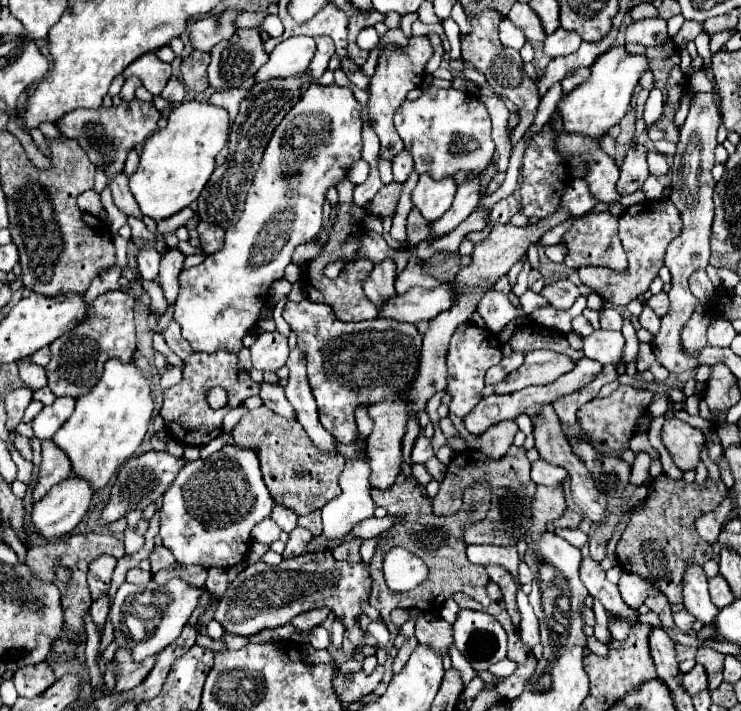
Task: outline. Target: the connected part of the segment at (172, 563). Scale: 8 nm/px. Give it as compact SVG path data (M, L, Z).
M155 547L155 551L151 553L150 557L151 571L157 573L159 569L169 569L169 567L179 567L177 559L169 553L169 549L165 547Z

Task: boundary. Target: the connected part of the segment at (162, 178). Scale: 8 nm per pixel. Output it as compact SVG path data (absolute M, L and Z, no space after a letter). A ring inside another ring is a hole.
M187 101L175 107L165 129L155 131L143 145L137 171L129 177L129 187L143 215L161 221L189 207L209 181L215 169L215 155L221 151L229 135L229 115L225 109Z

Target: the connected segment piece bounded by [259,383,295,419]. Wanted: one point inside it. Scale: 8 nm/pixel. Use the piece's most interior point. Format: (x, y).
(272, 395)

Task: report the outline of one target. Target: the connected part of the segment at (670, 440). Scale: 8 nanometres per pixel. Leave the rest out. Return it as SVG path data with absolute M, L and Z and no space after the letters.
M673 417L671 421L665 421L661 439L683 473L697 469L701 463L701 451L705 449L705 435L699 429L693 429L689 423Z

